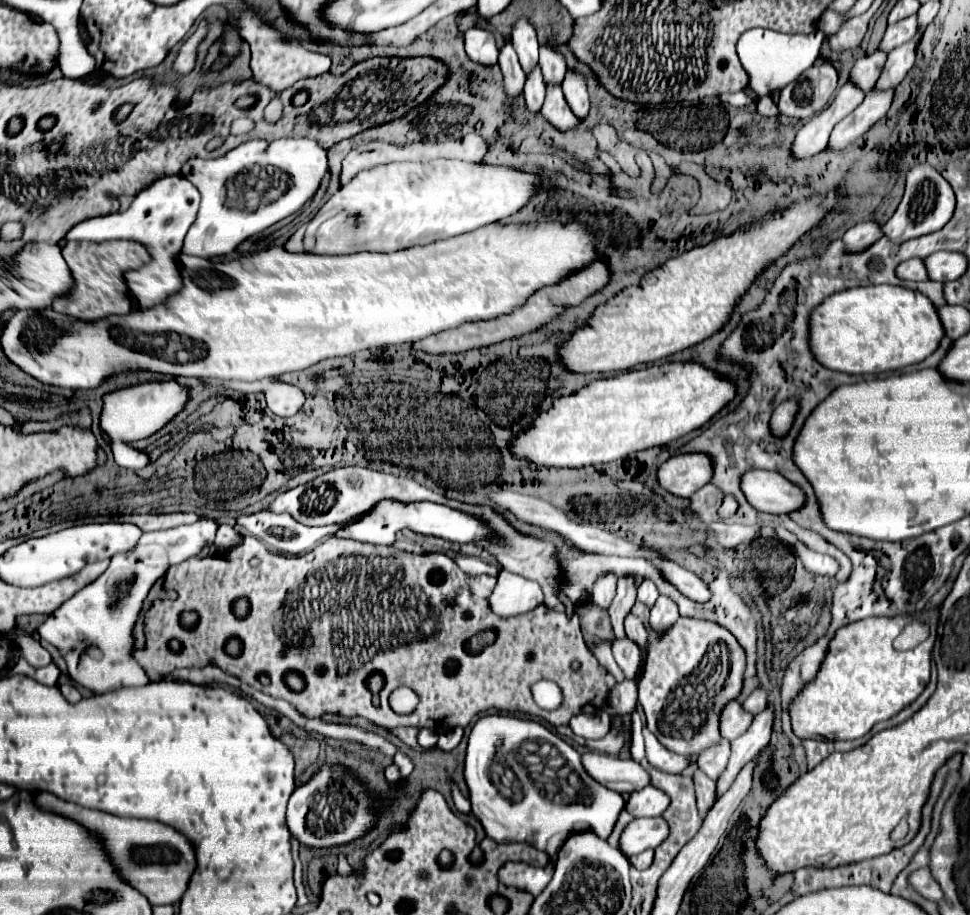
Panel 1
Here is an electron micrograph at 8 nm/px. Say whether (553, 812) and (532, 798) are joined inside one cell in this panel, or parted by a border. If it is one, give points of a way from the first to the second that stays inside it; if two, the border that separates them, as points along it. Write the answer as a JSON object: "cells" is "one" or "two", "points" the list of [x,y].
{"cells":"one","points":[[543,807]]}

